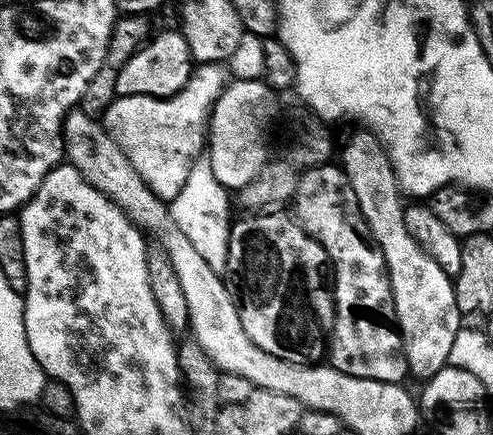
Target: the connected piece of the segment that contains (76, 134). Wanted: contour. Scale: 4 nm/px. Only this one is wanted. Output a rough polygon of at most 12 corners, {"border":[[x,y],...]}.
{"border":[[65,117],[64,160],[165,253],[194,346],[274,388],[222,274],[143,183],[98,118]]}

